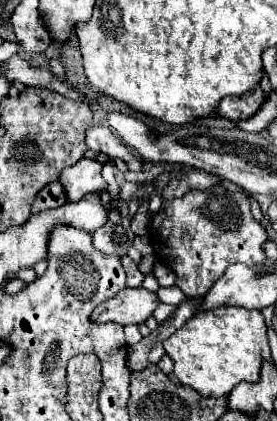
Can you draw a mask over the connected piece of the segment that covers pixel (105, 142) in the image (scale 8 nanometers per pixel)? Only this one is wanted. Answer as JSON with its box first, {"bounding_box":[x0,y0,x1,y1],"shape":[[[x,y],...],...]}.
{"bounding_box":[86,127,144,171],"shape":[[[90,127],[86,131],[86,143],[94,151],[108,153],[108,149],[110,149],[110,157],[124,159],[128,163],[128,167],[134,169],[134,171],[140,171],[144,167],[144,161],[142,159],[136,159],[130,153],[130,149],[108,127]]]}

